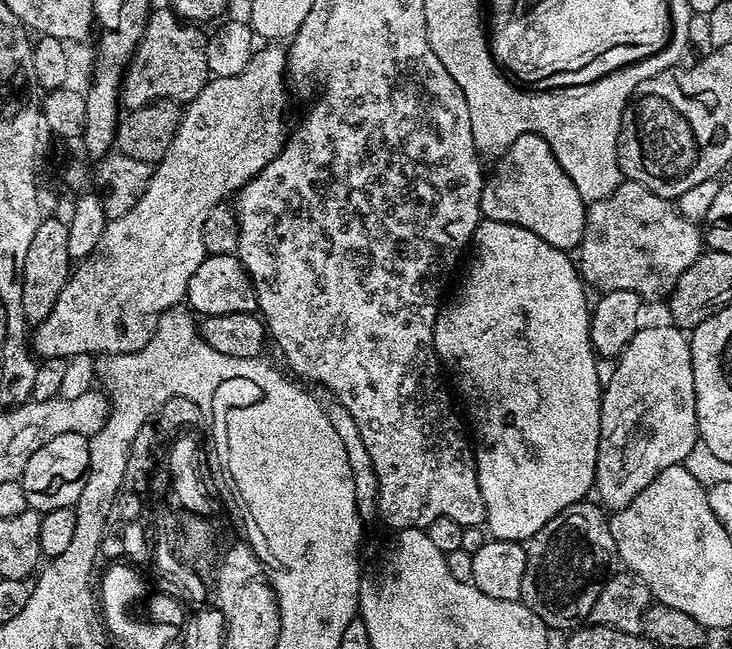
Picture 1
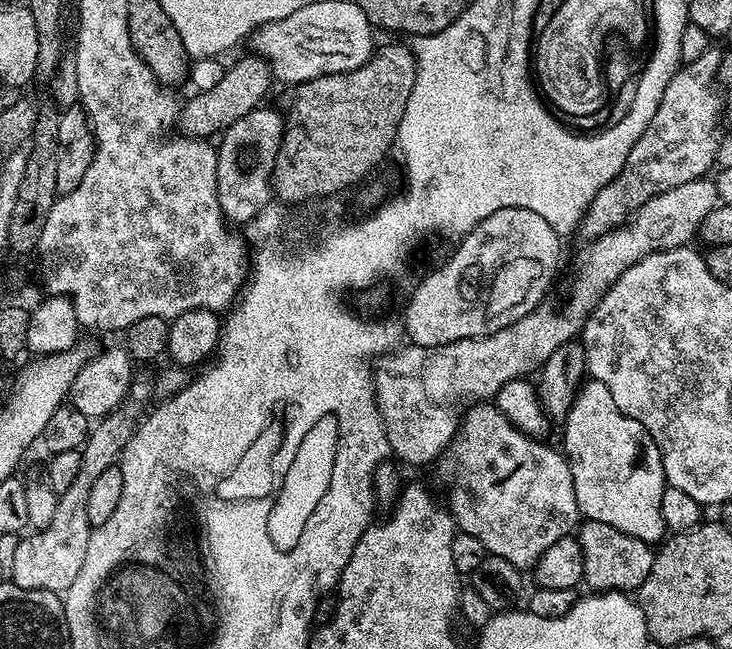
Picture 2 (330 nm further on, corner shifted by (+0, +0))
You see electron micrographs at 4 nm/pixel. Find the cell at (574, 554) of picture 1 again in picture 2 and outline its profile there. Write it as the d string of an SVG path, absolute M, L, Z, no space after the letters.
M584 520L578 528L578 539L582 546L583 583L592 587L589 589L600 592L635 593L642 586L642 582L646 582L650 566L654 566L656 552L653 545L642 542L630 534L622 534L622 530L606 526L606 522Z

